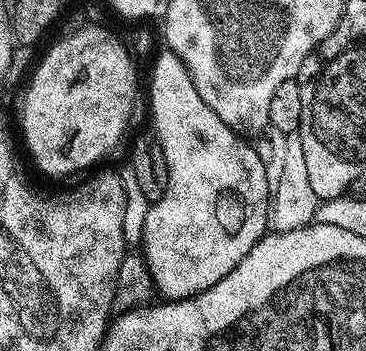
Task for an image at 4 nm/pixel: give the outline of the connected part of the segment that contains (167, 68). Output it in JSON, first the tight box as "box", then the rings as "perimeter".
{"box":[141,51,273,301],"perimeter":[[[163,51],[151,69],[151,121],[155,124],[153,132],[161,143],[161,151],[165,151],[167,186],[161,200],[148,204],[141,256],[147,262],[158,296],[160,293],[160,298],[184,301],[221,283],[268,232],[273,185],[269,177],[267,181],[267,165],[251,146],[254,144],[221,123],[209,103],[197,95],[197,87],[193,87],[193,79],[183,61],[170,51]]]}

